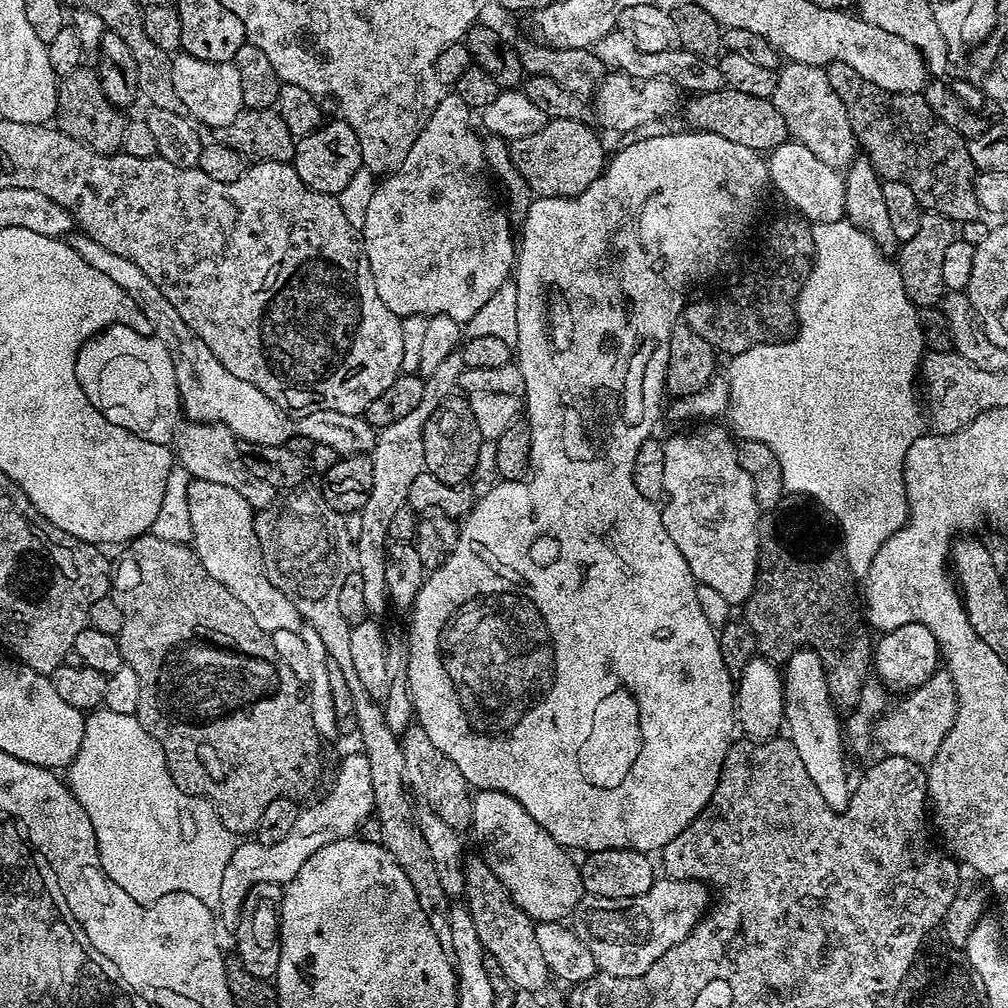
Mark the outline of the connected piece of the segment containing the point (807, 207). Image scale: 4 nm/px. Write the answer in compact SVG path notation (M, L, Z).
M795 142L773 148L771 152L767 153L766 159L771 187L777 188L784 195L785 202L793 204L797 208L795 211L803 219L822 224L845 219L844 177L837 169L826 166L826 162L814 158L814 154L810 154L810 150L806 146Z

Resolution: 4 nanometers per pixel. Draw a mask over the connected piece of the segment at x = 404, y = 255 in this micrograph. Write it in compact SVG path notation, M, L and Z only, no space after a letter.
M445 94L438 102L434 114L430 114L424 129L418 134L414 146L410 146L410 154L406 154L402 166L398 166L394 172L387 173L377 183L374 198L370 198L370 207L366 209L366 222L362 229L364 253L370 262L370 270L374 274L374 286L378 286L378 298L382 298L382 302L386 302L386 306L390 306L390 310L395 316L401 318L410 315L420 315L425 318L449 316L458 321L461 326L467 325L468 320L474 318L474 314L478 314L478 310L482 310L484 301L490 298L490 294L494 294L494 290L498 290L498 286L502 286L511 277L508 275L512 272L512 259L516 256L516 248L512 245L511 222L513 223L513 221L510 219L505 205L503 203L500 205L496 201L495 194L492 193L493 181L486 171L484 159L484 140L472 129L472 120L474 124L473 109L469 108L466 102L462 102L460 96Z

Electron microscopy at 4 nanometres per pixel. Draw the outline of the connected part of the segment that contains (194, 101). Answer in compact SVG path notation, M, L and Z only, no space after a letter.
M183 50L172 56L172 73L174 74L174 94L182 98L184 112L197 125L205 124L208 128L223 130L238 118L245 107L242 102L242 82L238 70L232 62L208 62L191 56Z

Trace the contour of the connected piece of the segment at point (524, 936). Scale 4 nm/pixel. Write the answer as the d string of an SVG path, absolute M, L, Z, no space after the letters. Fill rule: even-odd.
M469 855L464 861L463 897L466 899L470 918L474 918L474 930L478 930L478 942L482 942L485 953L491 959L496 960L498 966L502 966L502 974L506 974L506 978L510 978L510 982L521 992L543 993L543 988L547 986L548 980L550 981L550 973L545 955L542 954L541 947L538 946L538 937L535 933L536 924L513 902L506 886L502 886L502 882L498 882L498 874L494 874L494 870L490 870L483 855Z

